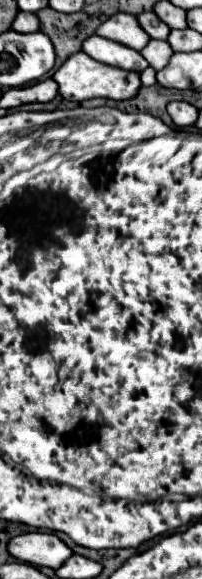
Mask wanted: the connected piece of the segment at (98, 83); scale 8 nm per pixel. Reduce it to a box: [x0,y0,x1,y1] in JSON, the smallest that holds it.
[53,52,141,102]

